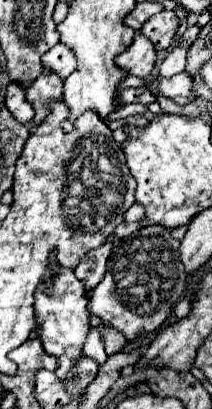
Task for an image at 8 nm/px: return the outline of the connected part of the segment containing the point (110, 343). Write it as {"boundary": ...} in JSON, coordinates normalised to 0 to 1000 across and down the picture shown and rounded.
{"boundary":[[[491,795],[481,819],[491,819],[481,834],[491,834],[491,848],[500,848],[500,863],[509,863],[509,868],[547,868],[547,863],[566,863],[566,858],[585,853],[594,829],[585,829],[585,819],[575,819],[566,809],[547,809],[538,800]]]}

